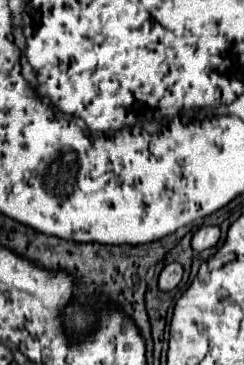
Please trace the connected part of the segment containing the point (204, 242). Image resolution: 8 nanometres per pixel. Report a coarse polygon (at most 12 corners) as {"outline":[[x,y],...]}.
{"outline":[[201,226],[191,248],[201,252],[219,242],[219,226]]}

